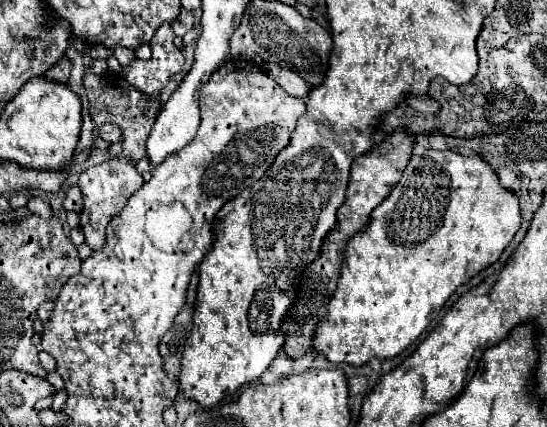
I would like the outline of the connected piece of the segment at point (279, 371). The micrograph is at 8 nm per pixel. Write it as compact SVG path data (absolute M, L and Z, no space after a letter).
M277 355L273 359L273 363L269 365L269 373L273 375L291 374L293 368L293 359L287 357L287 355Z

